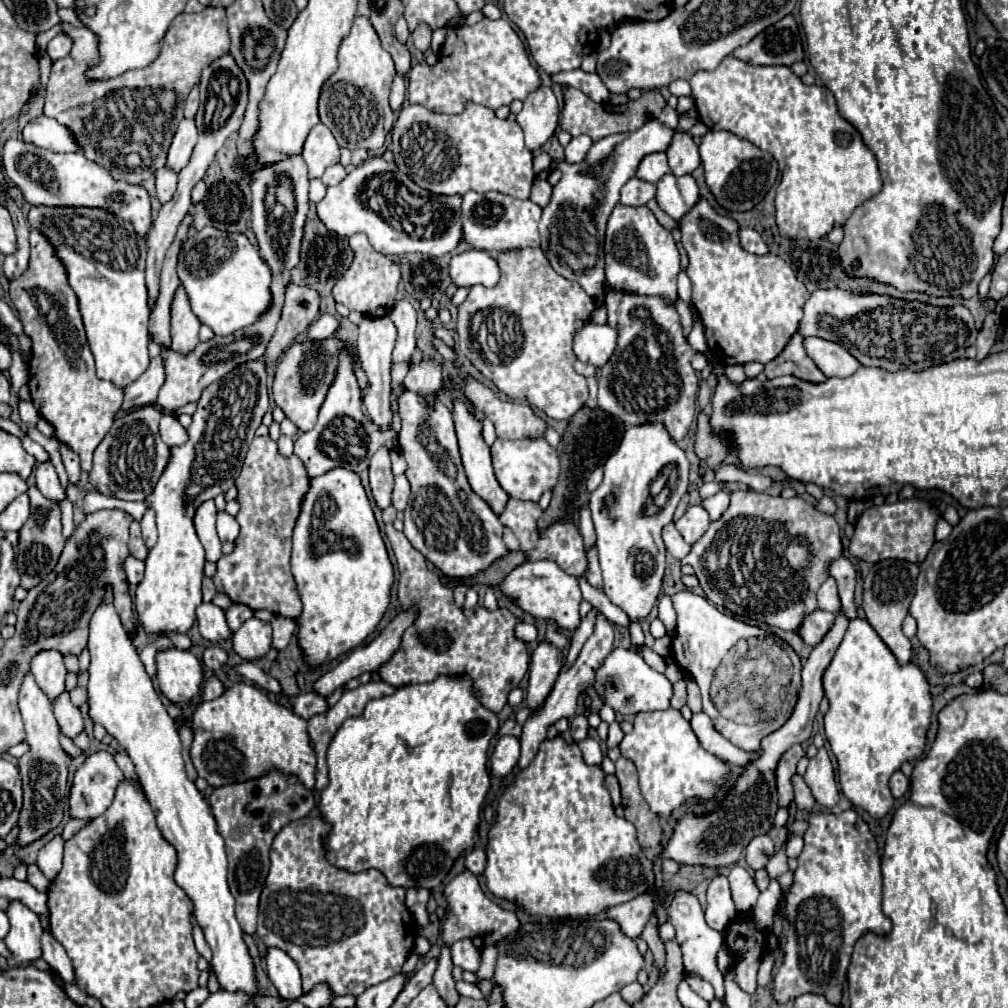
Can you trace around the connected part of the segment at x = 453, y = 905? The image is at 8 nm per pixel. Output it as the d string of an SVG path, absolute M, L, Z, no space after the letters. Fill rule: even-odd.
M462 871L456 879L452 879L446 885L444 895L446 895L446 901L448 901L450 913L448 913L448 919L444 923L444 931L442 931L443 945L451 946L454 942L464 939L464 937L470 937L478 949L484 949L490 943L498 943L506 935L516 933L518 927L520 927L520 921L518 921L516 913L500 909L494 901L490 901L484 895L484 891L480 889L480 883L478 883L476 875L470 873L470 871Z

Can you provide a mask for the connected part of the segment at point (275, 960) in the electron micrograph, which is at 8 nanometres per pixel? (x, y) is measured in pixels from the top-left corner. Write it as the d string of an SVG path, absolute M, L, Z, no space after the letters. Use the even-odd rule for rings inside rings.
M268 947L266 951L266 973L274 987L278 989L280 997L286 999L296 999L302 995L302 985L300 985L300 971L296 963L286 955L286 951L278 947Z

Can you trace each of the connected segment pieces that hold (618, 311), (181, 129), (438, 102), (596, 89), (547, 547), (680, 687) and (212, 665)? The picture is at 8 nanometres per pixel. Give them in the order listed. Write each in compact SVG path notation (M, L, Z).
M608 291L604 303L608 307L608 325L618 329L618 347L602 367L602 377L598 379L598 407L620 417L626 425L662 421L666 423L672 439L680 441L688 433L696 415L698 377L690 365L696 351L682 333L678 311L662 295L636 295L628 291Z
M184 117L176 129L174 141L168 151L168 167L172 167L174 171L180 171L188 163L192 149L196 145L196 139L198 139L198 131L196 131L194 119Z
M482 19L472 27L448 27L448 37L442 45L438 63L432 67L418 63L408 73L410 103L422 103L432 111L452 115L462 111L466 101L482 103L490 109L510 105L514 99L524 101L526 95L538 87L538 69L530 63L526 49L508 19Z
M582 69L560 71L560 73L552 75L552 81L560 83L560 85L576 87L576 89L586 93L596 103L604 103L608 99L608 91L606 91L606 87L602 85L602 81L598 79L596 73L584 73Z
M508 499L506 507L500 515L500 523L510 527L514 531L514 535L520 541L520 549L528 553L530 559L554 559L566 573L570 575L582 575L588 569L586 563L586 553L584 553L584 543L582 543L582 535L576 529L576 525L572 521L564 521L564 523L554 523L552 527L546 529L546 533L538 533L536 529L536 521L540 519L542 509L538 507L538 503L530 503L530 501L520 501L520 499Z
M680 679L674 683L674 697L670 701L670 706L674 709L682 709L686 705L686 681Z
M212 645L212 647L208 647L206 651L204 651L204 665L208 667L208 669L212 669L212 671L216 671L218 667L222 667L226 661L228 661L228 653L222 649L222 647L216 647L216 645Z

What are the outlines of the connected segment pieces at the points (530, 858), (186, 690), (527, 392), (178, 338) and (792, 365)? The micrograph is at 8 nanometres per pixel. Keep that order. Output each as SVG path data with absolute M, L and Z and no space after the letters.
M562 735L544 739L534 761L516 775L516 781L504 791L498 817L488 833L486 869L482 873L488 891L500 899L518 905L526 915L562 917L596 917L608 907L620 905L646 893L654 883L652 861L642 855L634 825L618 817L610 793L604 785L604 769L588 765L576 743L566 743Z
M166 649L158 653L158 685L160 691L176 705L190 703L202 691L204 671L190 651Z
M522 249L522 251L506 251L506 253L500 253L498 257L498 265L500 265L500 271L502 271L502 279L498 281L496 287L488 289L488 287L482 287L482 285L474 285L470 289L470 295L466 297L466 301L458 307L458 321L456 321L456 333L458 333L458 349L472 361L472 365L504 395L508 395L510 399L516 399L516 401L526 401L528 405L534 405L538 407L540 411L544 411L548 417L556 419L556 421L564 421L564 419L570 419L588 399L588 387L586 387L586 379L582 375L578 375L574 371L574 361L576 361L576 355L574 355L574 349L572 349L572 343L574 343L574 335L590 321L590 313L594 309L594 301L586 295L586 291L582 291L582 287L578 287L578 283L570 281L570 279L562 279L562 275L558 275L548 259L544 257L542 249Z
M180 285L176 289L174 301L172 301L172 349L178 353L190 353L198 345L198 329L200 321L192 313L190 299Z
M800 333L792 335L786 349L774 361L766 363L764 373L768 379L778 377L778 375L794 375L794 377L814 381L814 383L826 379L824 373L816 367L816 363L806 355L804 337Z

